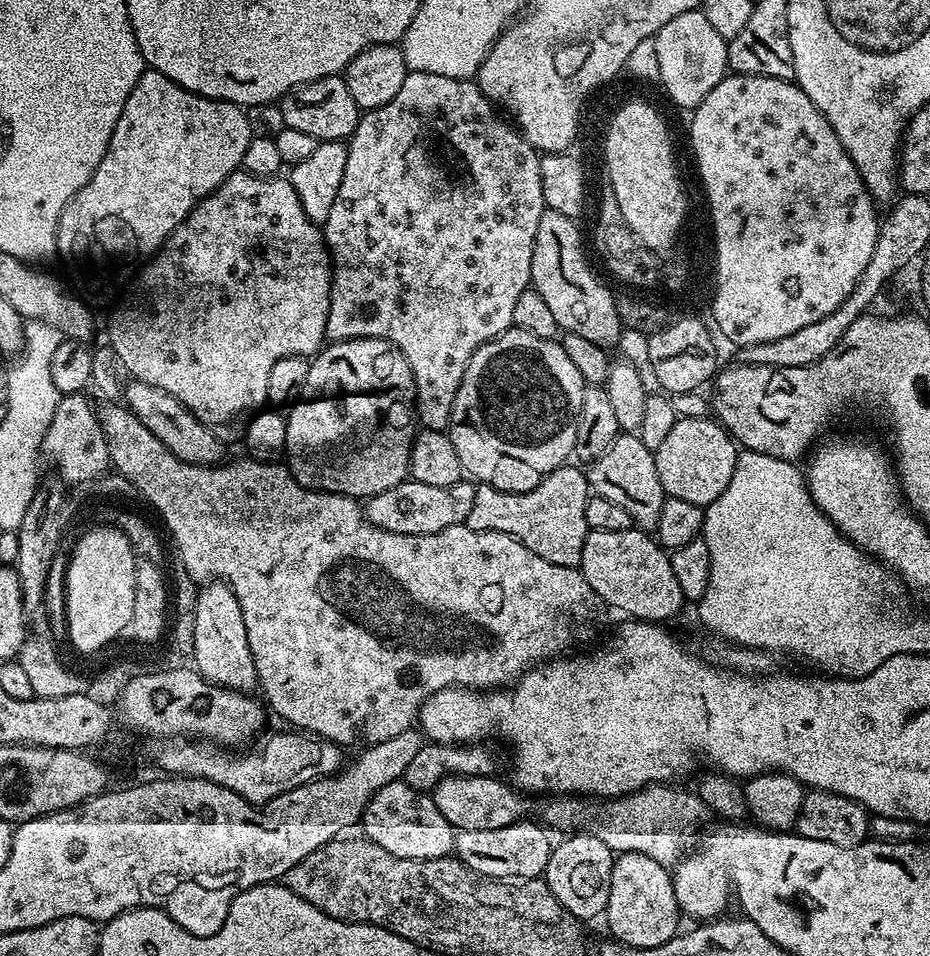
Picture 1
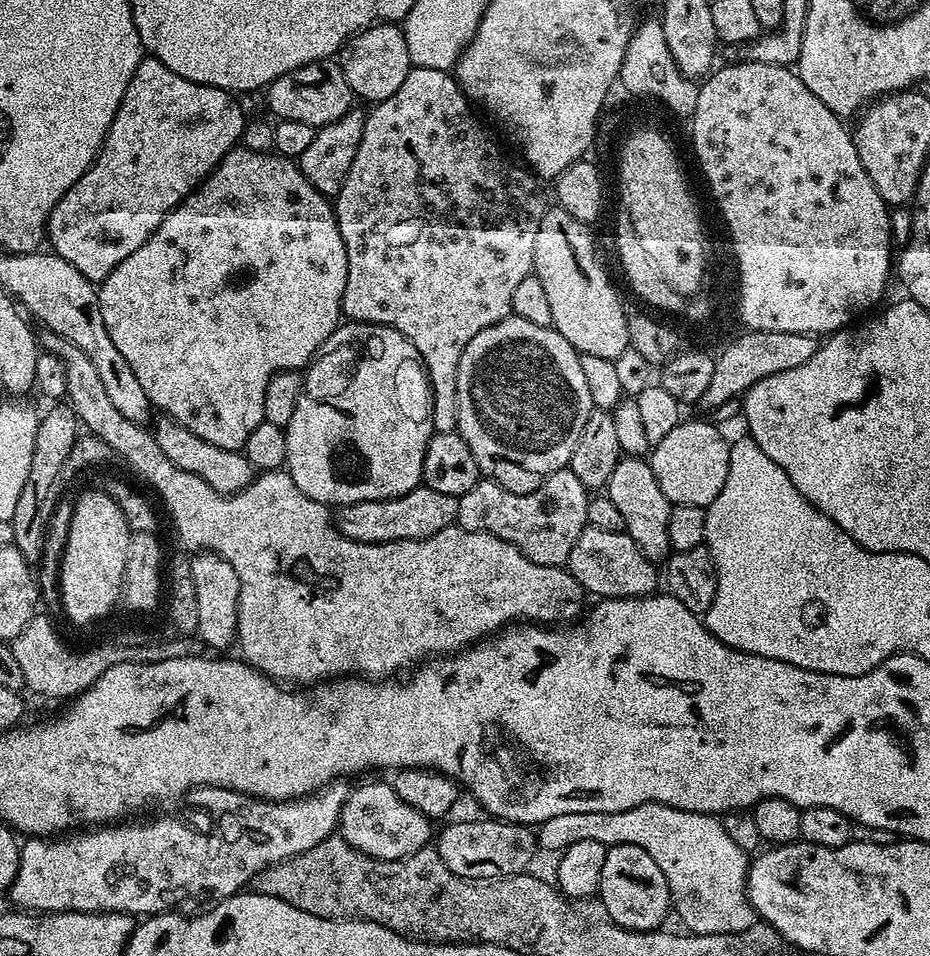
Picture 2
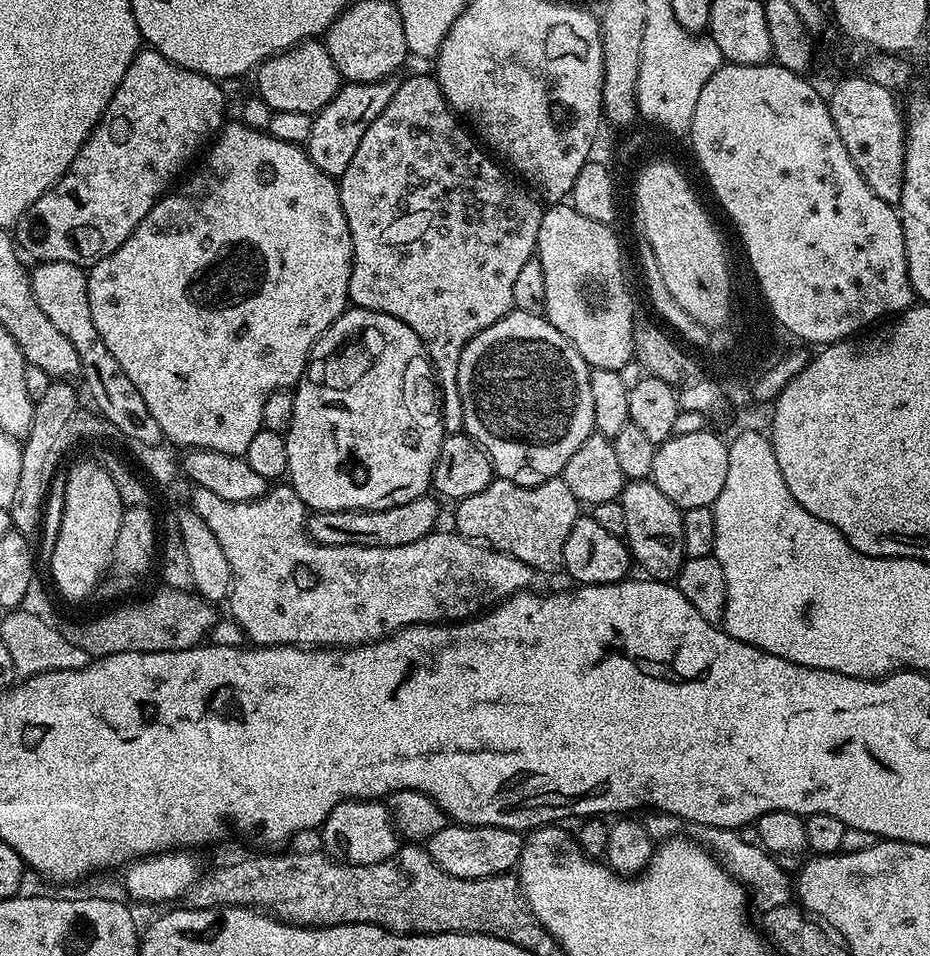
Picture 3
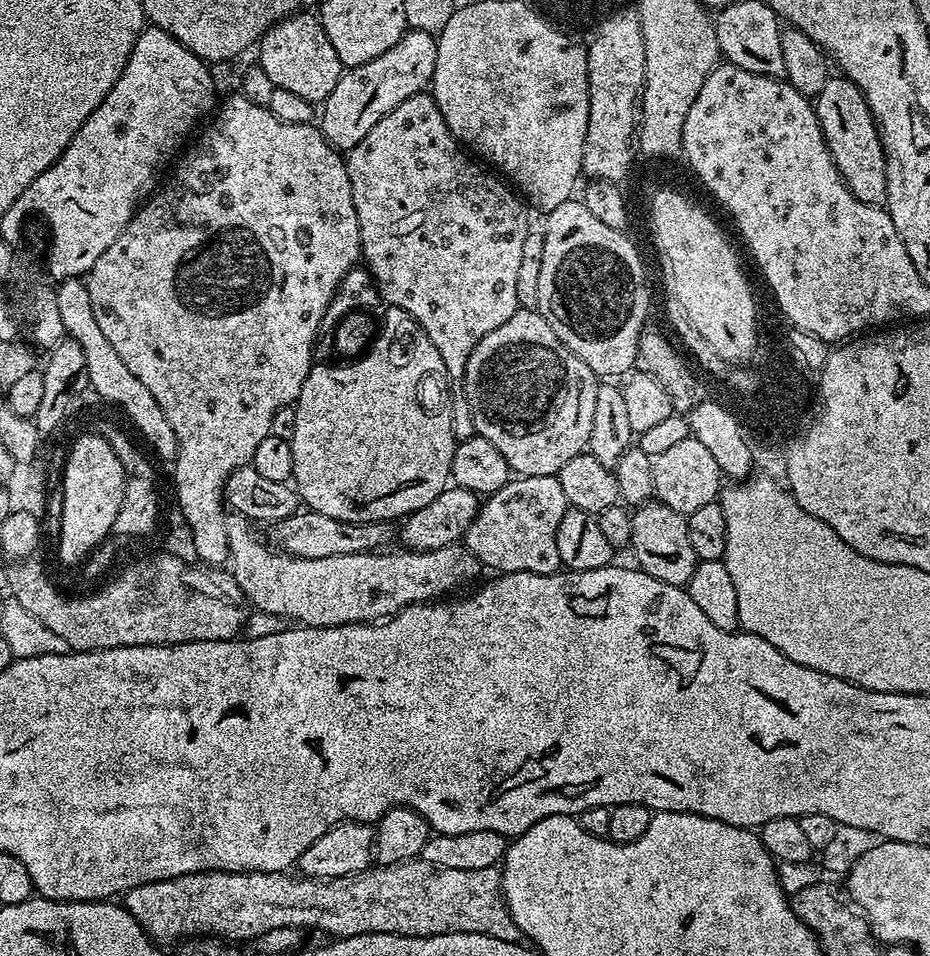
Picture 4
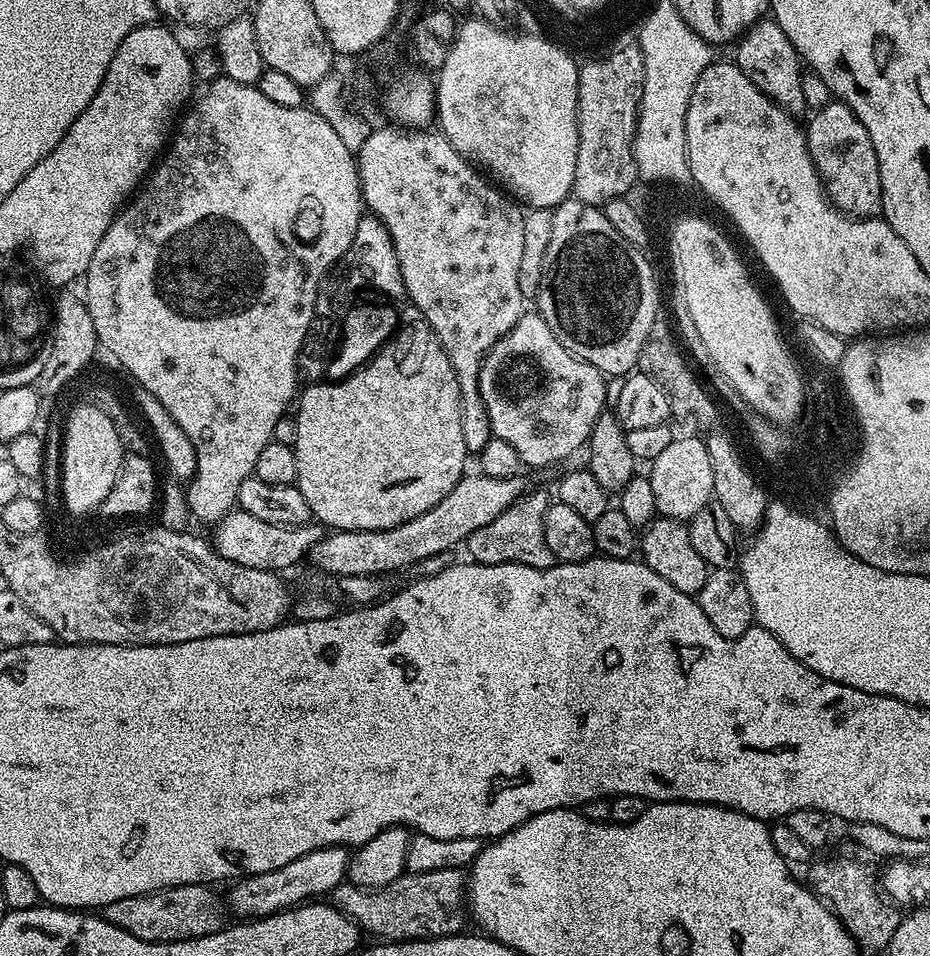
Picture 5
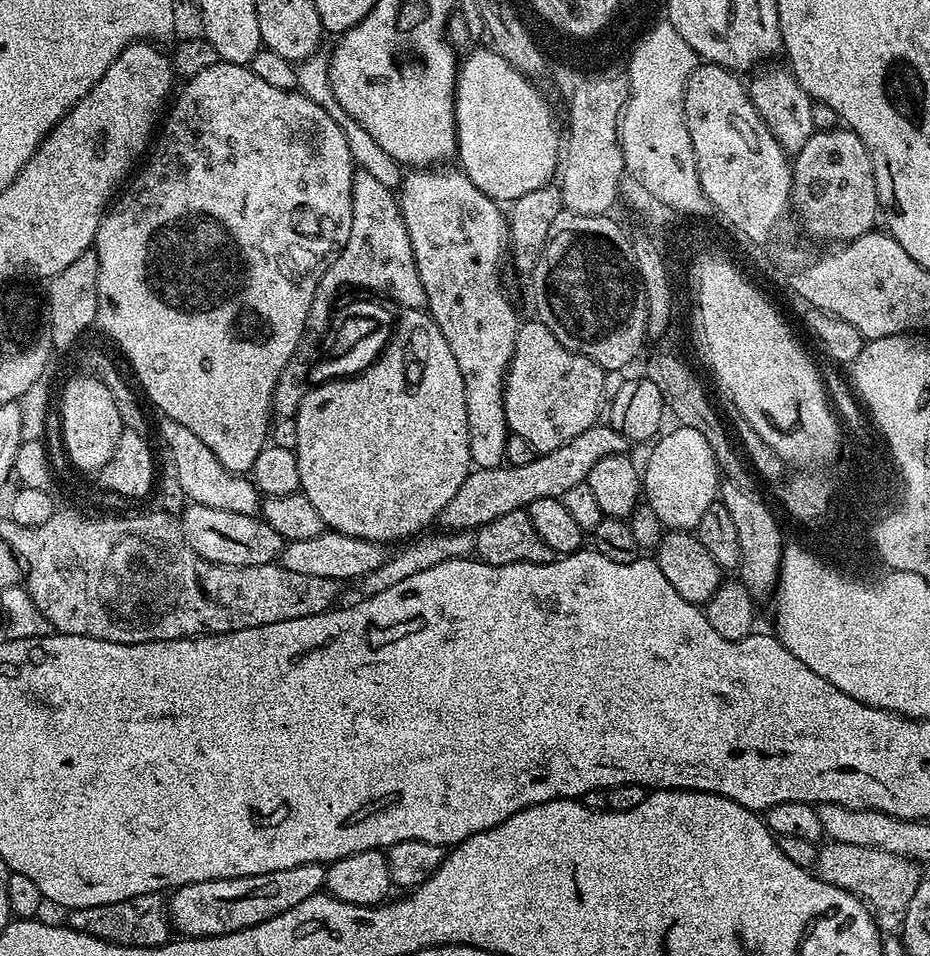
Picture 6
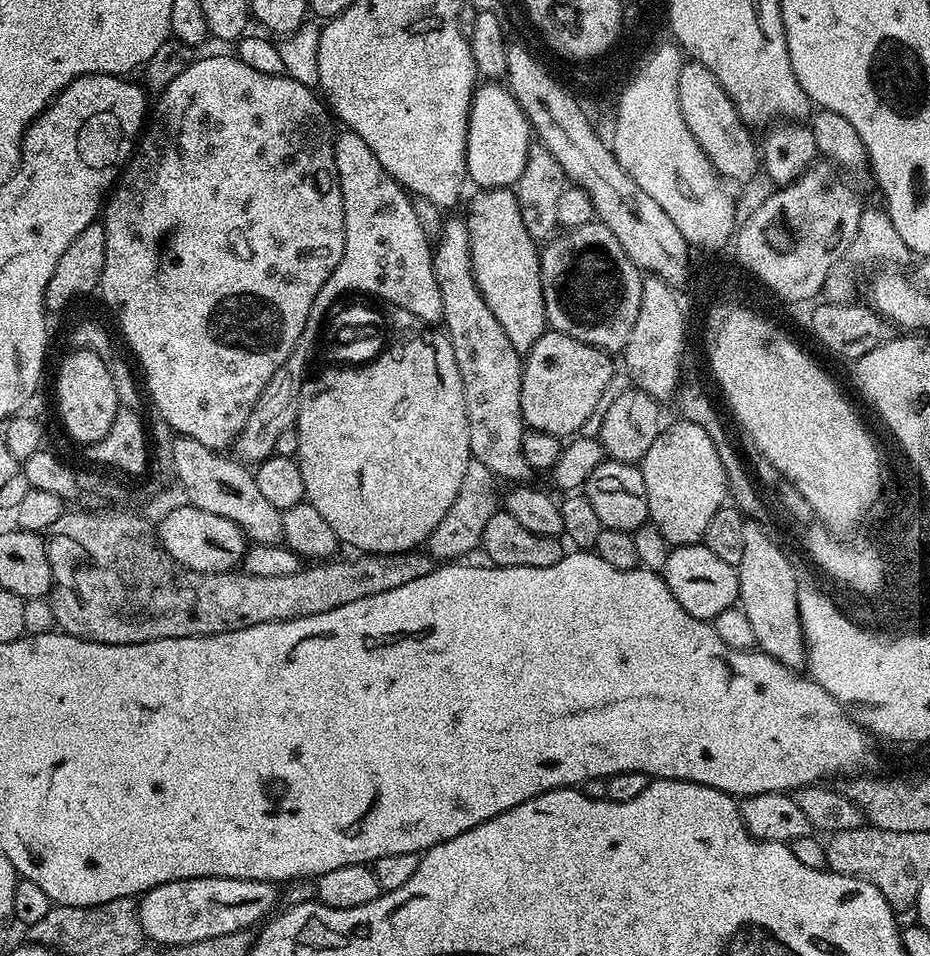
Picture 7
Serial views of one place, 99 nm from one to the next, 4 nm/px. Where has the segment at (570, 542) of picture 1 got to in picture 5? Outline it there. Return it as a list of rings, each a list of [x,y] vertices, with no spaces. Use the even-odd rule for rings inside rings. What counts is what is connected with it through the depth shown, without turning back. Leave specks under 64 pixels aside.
[[[529,490],[514,501],[509,508],[502,510],[490,526],[474,530],[466,542],[466,549],[477,564],[521,564],[531,568],[551,568],[557,563],[550,546],[546,546],[544,519],[550,503],[544,492]]]

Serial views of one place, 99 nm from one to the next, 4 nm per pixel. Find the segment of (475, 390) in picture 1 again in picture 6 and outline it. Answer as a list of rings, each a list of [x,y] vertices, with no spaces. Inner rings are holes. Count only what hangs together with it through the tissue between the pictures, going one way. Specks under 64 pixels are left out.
[[[538,318],[531,319],[517,327],[514,354],[504,373],[504,417],[509,433],[526,438],[539,454],[558,450],[596,423],[606,373],[590,358],[562,346]]]

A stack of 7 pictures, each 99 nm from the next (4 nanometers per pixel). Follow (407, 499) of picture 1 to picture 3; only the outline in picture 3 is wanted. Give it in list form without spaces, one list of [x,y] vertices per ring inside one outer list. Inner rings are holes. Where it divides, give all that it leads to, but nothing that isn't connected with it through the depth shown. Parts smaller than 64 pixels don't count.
[[[431,495],[419,496],[414,502],[394,506],[390,510],[373,512],[318,512],[309,515],[306,531],[316,544],[322,546],[362,546],[363,548],[393,548],[418,542],[434,531],[441,505],[431,500]]]

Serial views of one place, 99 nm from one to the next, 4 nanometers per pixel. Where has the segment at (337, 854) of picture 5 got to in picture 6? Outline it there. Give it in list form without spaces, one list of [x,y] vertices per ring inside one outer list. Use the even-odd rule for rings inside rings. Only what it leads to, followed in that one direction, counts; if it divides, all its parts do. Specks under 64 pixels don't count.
[[[303,864],[290,866],[290,870],[274,870],[270,874],[254,874],[233,880],[207,880],[194,882],[175,889],[167,897],[168,919],[181,937],[221,936],[258,926],[278,914],[286,914],[298,902],[317,895],[324,888],[324,869],[322,864]]]

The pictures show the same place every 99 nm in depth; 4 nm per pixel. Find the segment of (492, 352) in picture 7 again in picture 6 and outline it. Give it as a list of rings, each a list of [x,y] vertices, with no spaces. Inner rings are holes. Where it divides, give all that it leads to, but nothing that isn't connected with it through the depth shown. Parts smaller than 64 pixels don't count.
[[[431,167],[412,170],[409,171],[409,176],[407,173],[401,179],[398,189],[400,213],[406,224],[406,230],[410,234],[410,246],[414,250],[414,262],[418,266],[418,278],[422,278],[422,290],[426,290],[426,298],[428,299],[427,311],[434,318],[438,330],[442,330],[446,342],[450,342],[450,350],[454,353],[454,358],[458,362],[458,370],[462,370],[462,382],[466,390],[466,422],[468,423],[470,458],[476,468],[499,468],[505,463],[504,451],[506,450],[506,442],[510,435],[508,423],[504,417],[504,373],[514,354],[516,330],[518,327],[516,312],[512,309],[512,304],[508,301],[507,294],[500,289],[500,263],[504,260],[504,252],[506,256],[506,245],[509,243],[508,218],[505,209],[497,201],[490,199],[486,194],[482,194],[482,190],[478,190],[478,186],[474,186],[474,182],[470,182],[470,178],[464,171],[440,171],[444,170],[433,170]]]

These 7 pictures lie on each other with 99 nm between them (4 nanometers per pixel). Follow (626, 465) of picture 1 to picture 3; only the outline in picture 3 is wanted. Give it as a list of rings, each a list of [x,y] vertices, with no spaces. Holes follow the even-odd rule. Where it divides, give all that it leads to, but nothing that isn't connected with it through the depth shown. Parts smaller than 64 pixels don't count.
[[[651,479],[633,480],[625,483],[619,498],[622,510],[626,514],[626,534],[623,539],[633,561],[640,563],[645,577],[665,582],[675,581],[680,567],[684,564],[686,553],[682,538],[682,522],[684,517],[677,508]]]

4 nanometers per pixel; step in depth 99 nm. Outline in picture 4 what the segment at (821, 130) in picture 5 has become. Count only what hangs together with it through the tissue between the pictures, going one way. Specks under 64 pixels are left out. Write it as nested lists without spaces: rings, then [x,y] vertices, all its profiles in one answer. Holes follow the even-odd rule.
[[[843,74],[829,75],[826,86],[822,86],[822,90],[814,97],[814,107],[840,177],[854,194],[854,198],[867,204],[887,205],[888,157],[884,155],[880,130],[860,87]]]

